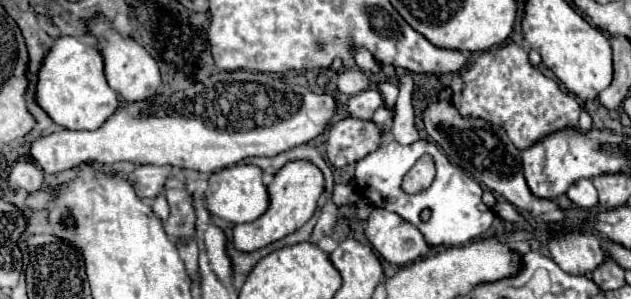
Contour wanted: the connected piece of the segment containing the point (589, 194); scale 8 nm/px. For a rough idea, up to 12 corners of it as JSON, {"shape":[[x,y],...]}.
{"shape":[[590,179],[568,189],[572,203],[584,209],[598,205],[598,193]]}

